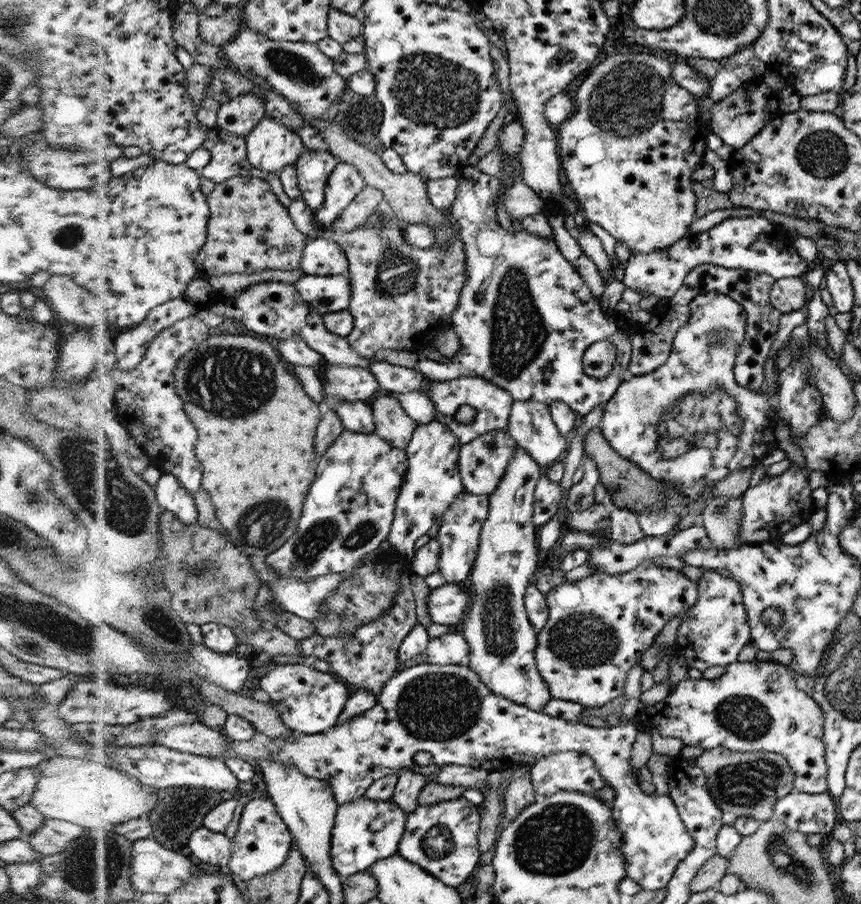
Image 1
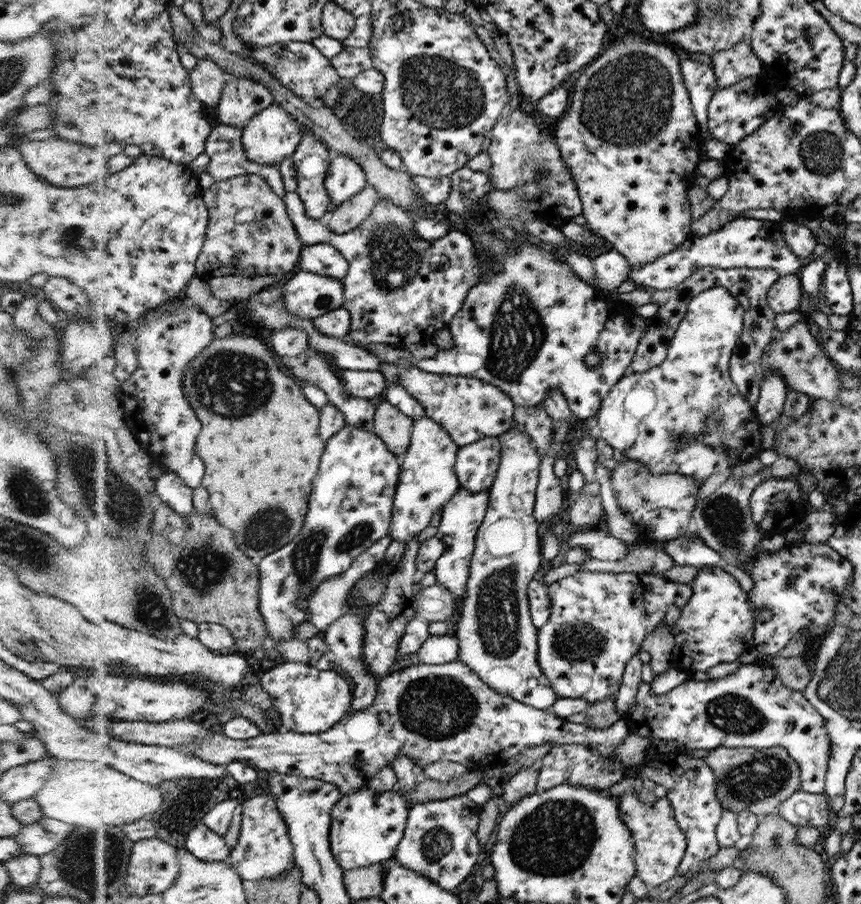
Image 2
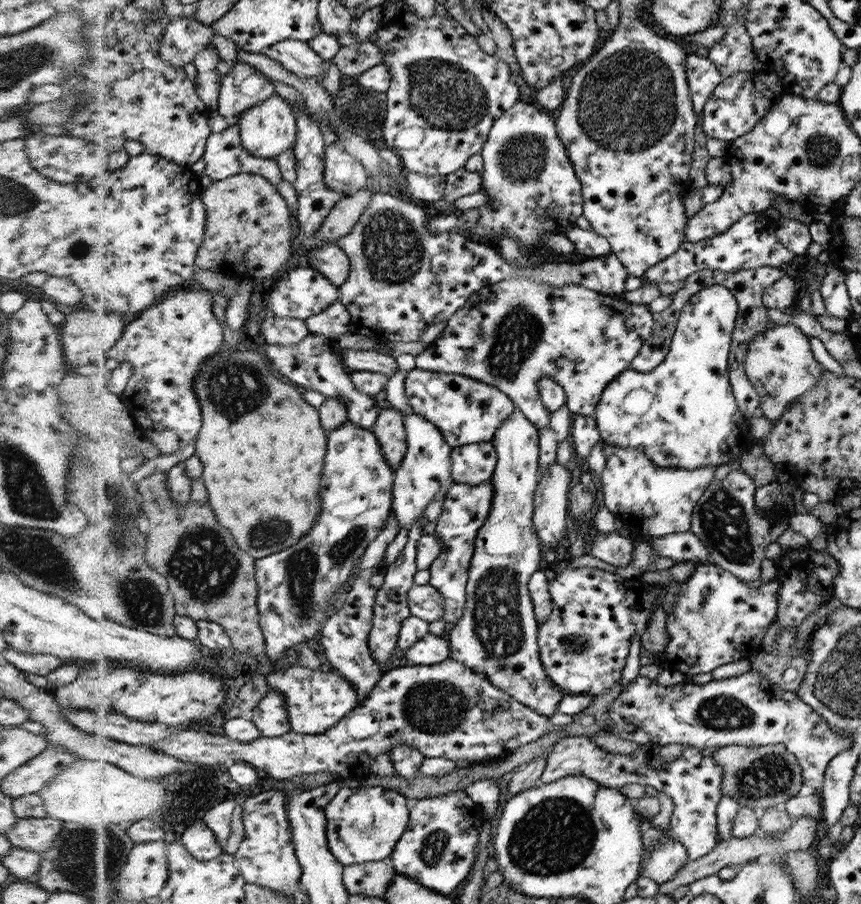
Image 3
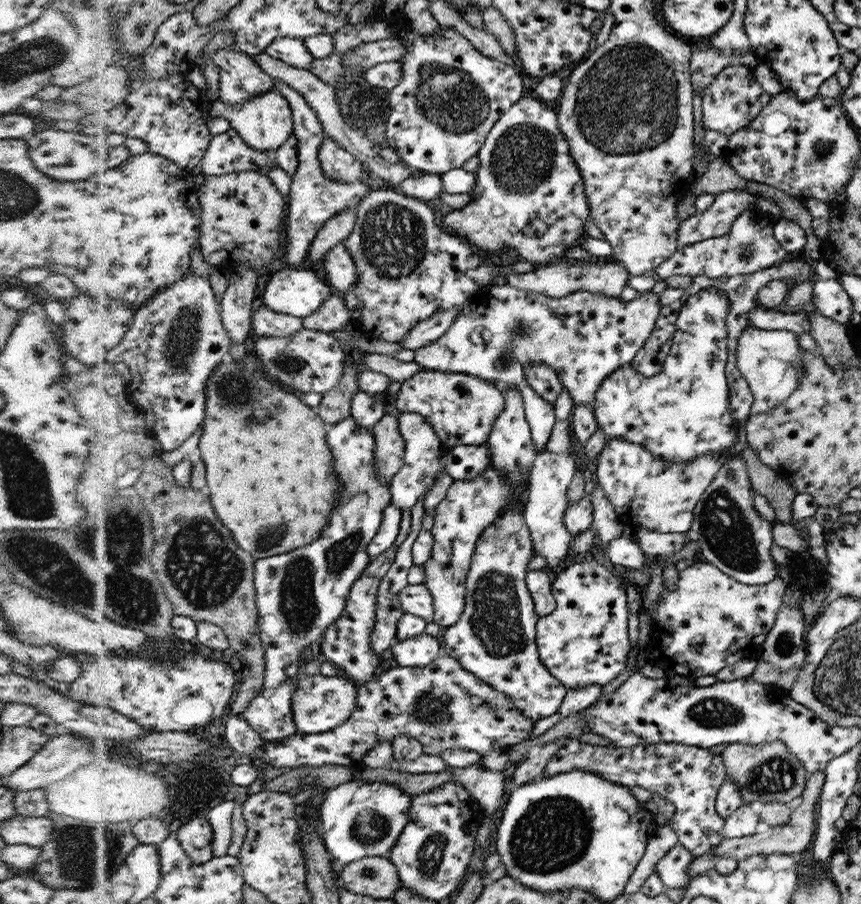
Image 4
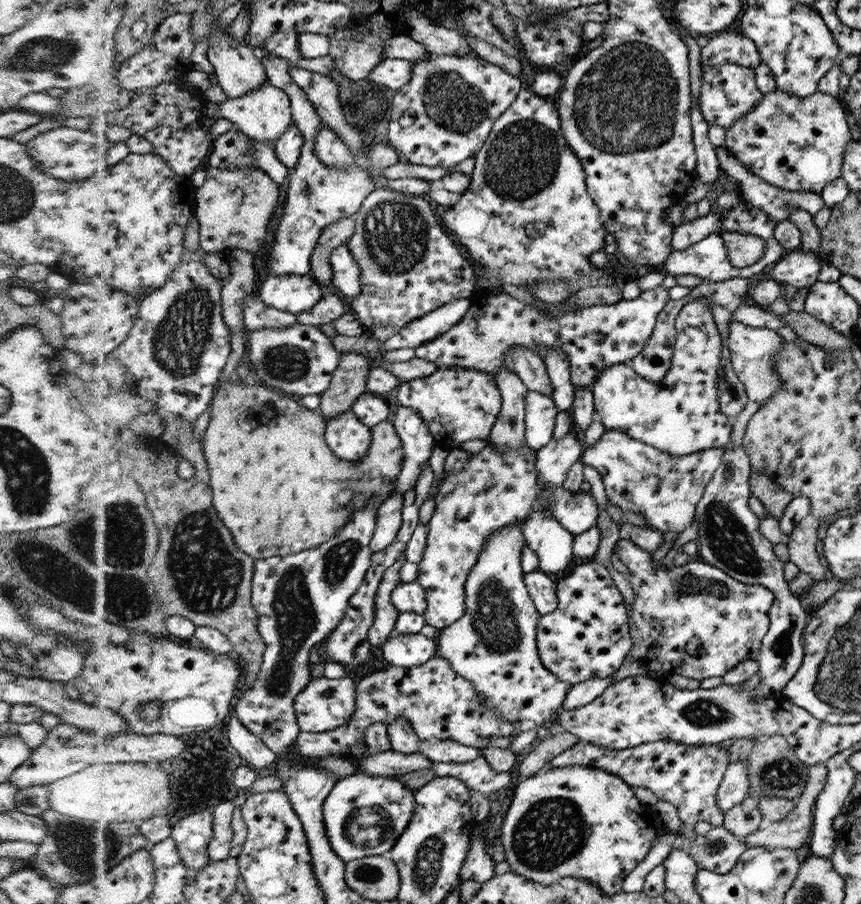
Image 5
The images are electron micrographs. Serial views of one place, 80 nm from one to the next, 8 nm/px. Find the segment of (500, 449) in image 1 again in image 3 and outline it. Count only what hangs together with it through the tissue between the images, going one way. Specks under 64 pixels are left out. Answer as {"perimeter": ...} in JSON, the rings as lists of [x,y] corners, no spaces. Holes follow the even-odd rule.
{"perimeter":[[[492,441],[454,447],[450,453],[450,474],[455,483],[482,485],[494,476],[498,452]]]}

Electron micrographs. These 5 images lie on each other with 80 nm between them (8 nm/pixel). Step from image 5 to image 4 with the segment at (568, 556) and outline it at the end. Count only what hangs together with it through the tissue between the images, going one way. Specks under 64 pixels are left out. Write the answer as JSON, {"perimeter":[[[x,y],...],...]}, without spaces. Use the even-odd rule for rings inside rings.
{"perimeter":[[[544,449],[539,451],[534,468],[530,471],[525,521],[531,530],[537,554],[546,558],[545,568],[548,566],[553,568],[562,564],[574,537],[571,532],[568,532],[564,520],[565,510],[570,501],[567,497],[567,490],[575,475],[574,472],[578,470],[574,457],[576,456],[572,451],[558,455]]]}

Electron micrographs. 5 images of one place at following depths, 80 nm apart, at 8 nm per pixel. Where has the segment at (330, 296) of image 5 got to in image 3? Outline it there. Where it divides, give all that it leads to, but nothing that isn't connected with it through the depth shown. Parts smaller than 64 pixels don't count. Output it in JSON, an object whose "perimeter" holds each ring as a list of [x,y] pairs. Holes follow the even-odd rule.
{"perimeter":[[[341,300],[322,314],[310,318],[307,323],[311,333],[327,335],[334,340],[351,330],[350,313]]]}

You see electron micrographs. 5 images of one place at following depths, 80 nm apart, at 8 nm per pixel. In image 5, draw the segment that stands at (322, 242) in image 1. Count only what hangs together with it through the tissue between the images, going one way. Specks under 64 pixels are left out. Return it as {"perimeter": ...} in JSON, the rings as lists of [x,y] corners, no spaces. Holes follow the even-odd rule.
{"perimeter":[[[347,244],[335,249],[332,264],[335,270],[334,285],[337,293],[343,295],[347,300],[360,296],[362,270]]]}

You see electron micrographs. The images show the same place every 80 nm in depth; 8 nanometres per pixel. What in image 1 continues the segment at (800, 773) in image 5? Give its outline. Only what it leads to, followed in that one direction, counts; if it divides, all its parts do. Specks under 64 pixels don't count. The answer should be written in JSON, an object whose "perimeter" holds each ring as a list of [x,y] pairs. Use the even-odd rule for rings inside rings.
{"perimeter":[[[724,747],[703,749],[695,762],[708,775],[708,787],[716,804],[723,812],[732,812],[738,818],[751,817],[756,821],[774,818],[775,806],[780,798],[794,792],[795,771],[784,754],[775,752],[736,752]]]}

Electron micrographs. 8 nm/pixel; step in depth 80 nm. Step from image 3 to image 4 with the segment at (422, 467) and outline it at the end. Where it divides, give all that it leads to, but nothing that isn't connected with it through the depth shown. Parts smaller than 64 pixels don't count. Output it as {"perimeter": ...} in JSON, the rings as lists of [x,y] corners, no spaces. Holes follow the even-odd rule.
{"perimeter":[[[400,412],[399,429],[406,442],[406,456],[403,458],[403,468],[389,482],[391,504],[404,508],[412,508],[416,502],[424,498],[432,484],[436,482],[436,476],[445,470],[443,453],[444,446],[440,444],[436,431],[426,422],[426,419],[416,412]]]}

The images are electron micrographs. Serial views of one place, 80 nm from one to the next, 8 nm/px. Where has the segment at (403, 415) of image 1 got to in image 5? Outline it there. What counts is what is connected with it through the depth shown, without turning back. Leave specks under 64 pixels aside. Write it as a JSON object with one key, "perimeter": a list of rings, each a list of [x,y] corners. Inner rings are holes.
{"perimeter":[[[232,374],[231,379],[222,380],[218,387],[218,394],[216,394],[215,401],[210,408],[211,421],[207,429],[205,439],[203,440],[204,450],[210,462],[210,470],[212,470],[212,488],[216,490],[216,508],[220,510],[220,516],[223,521],[227,523],[228,528],[235,534],[236,542],[239,543],[240,548],[244,548],[246,554],[252,554],[255,559],[267,559],[272,557],[285,557],[288,555],[296,555],[310,550],[312,547],[319,547],[324,543],[330,542],[343,529],[348,520],[351,518],[351,512],[358,507],[363,507],[369,498],[376,497],[382,502],[391,496],[398,484],[399,475],[402,473],[403,462],[406,460],[406,453],[403,450],[403,441],[399,437],[398,431],[395,429],[394,422],[390,420],[382,421],[380,424],[371,427],[371,435],[373,441],[371,448],[368,449],[367,457],[358,463],[348,463],[336,452],[331,449],[330,443],[327,441],[327,428],[329,419],[316,412],[310,410],[306,405],[302,404],[301,399],[295,396],[289,396],[278,390],[271,389],[264,384],[254,384],[250,386],[248,382],[240,380],[238,375]],[[344,490],[351,490],[353,492],[353,499],[357,501],[349,508],[344,508],[338,505],[338,494]]]}

